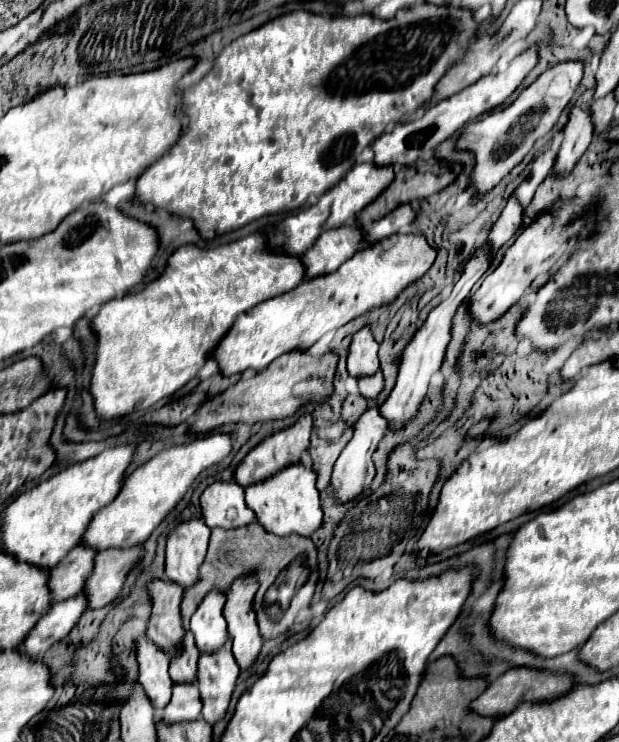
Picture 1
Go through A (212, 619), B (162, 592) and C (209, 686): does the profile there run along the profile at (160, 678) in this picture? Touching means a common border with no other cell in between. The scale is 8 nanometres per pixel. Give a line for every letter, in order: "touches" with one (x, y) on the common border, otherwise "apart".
A: apart
B: touches (158, 646)
C: apart

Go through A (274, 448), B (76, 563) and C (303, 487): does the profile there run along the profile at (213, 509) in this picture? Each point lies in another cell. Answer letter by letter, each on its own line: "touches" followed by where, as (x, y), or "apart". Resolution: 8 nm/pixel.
A: touches (239, 484)
B: apart
C: touches (248, 506)

